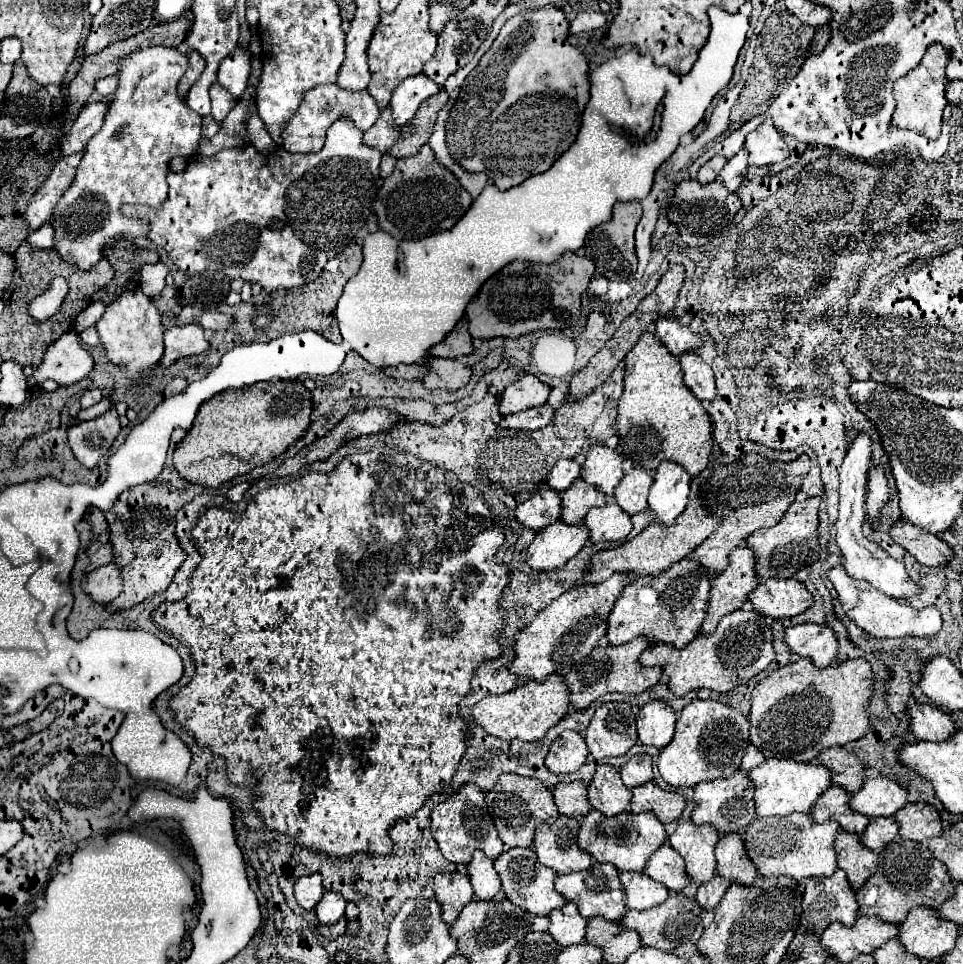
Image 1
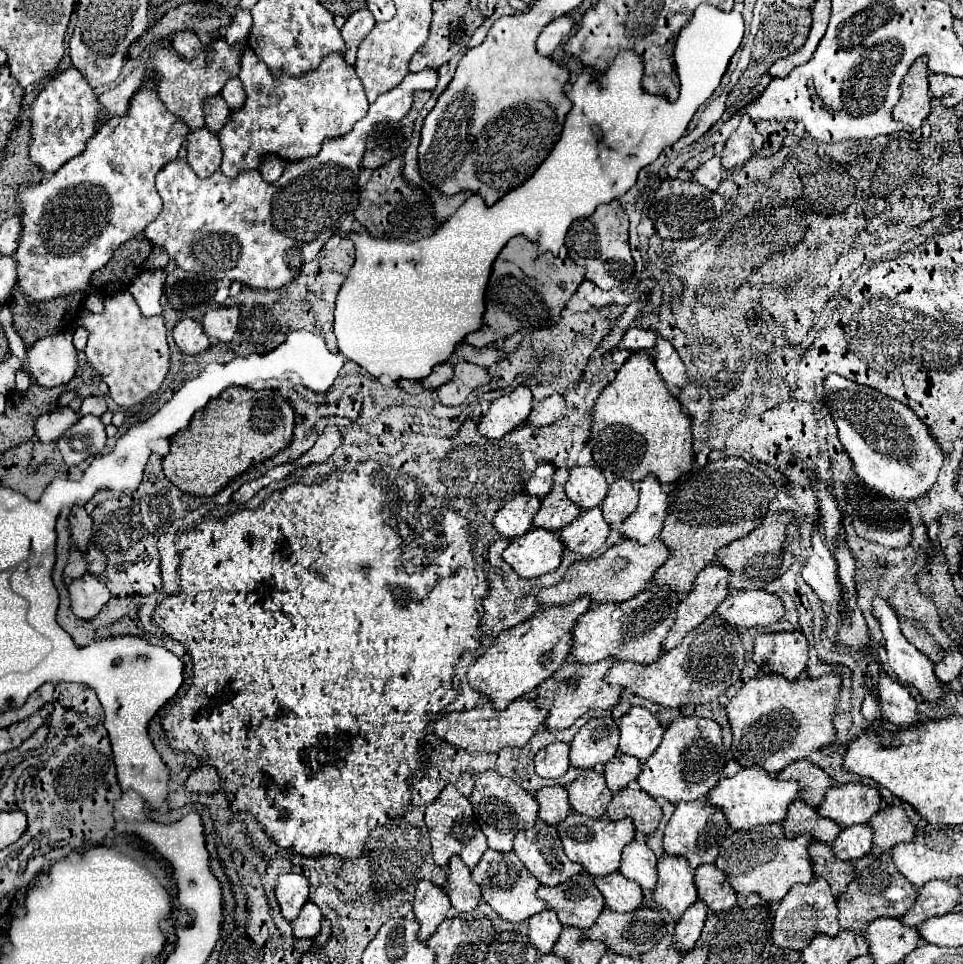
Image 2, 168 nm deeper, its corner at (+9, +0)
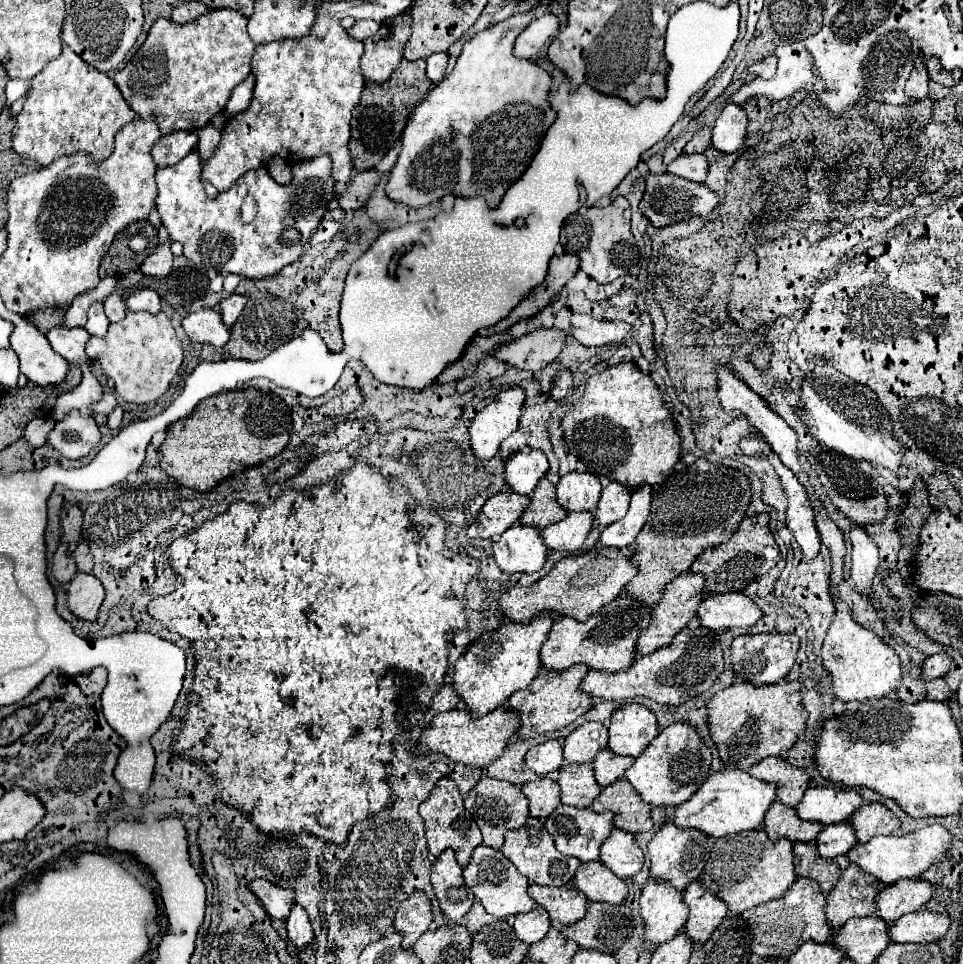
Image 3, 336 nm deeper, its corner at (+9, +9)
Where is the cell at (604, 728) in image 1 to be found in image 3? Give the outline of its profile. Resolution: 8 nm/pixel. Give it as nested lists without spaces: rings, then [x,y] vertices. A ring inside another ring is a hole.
[[[584,722],[570,736],[566,736],[566,740],[564,740],[564,758],[568,762],[588,762],[588,764],[592,764],[594,756],[602,748],[608,748],[608,728],[602,722]]]

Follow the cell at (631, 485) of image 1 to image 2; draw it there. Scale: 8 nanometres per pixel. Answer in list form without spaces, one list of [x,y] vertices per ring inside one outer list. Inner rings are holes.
[[[616,479],[610,485],[608,495],[602,501],[600,509],[608,525],[616,525],[616,523],[622,523],[628,515],[632,515],[636,511],[636,505],[638,505],[638,491],[634,483],[626,479]]]

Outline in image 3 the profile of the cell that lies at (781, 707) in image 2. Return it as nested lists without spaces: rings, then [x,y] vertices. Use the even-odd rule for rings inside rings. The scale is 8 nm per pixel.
[[[750,682],[732,684],[714,694],[708,702],[710,734],[728,768],[750,770],[768,756],[786,754],[798,736],[806,732],[808,712],[802,706],[802,682],[780,682],[754,686]]]

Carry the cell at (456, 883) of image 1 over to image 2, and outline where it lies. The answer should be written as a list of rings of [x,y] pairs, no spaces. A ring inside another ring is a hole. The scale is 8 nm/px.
[[[418,881],[412,907],[414,919],[420,923],[418,939],[426,941],[444,921],[446,911],[450,909],[450,899],[444,893],[444,889],[432,885],[430,881]]]

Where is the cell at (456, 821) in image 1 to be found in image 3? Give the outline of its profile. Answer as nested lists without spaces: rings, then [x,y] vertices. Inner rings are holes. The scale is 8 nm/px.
[[[440,778],[434,790],[430,792],[428,800],[420,804],[420,816],[426,824],[426,838],[428,838],[428,850],[432,856],[442,854],[446,848],[452,848],[456,852],[456,860],[460,866],[466,866],[470,862],[470,856],[476,846],[482,844],[482,834],[478,824],[474,822],[472,814],[464,808],[464,800],[460,790],[456,788],[456,782],[452,778]]]

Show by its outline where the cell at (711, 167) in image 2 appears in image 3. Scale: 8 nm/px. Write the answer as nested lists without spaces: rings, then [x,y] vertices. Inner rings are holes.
[[[682,154],[668,166],[668,172],[686,180],[704,182],[708,174],[708,158],[706,154]]]

